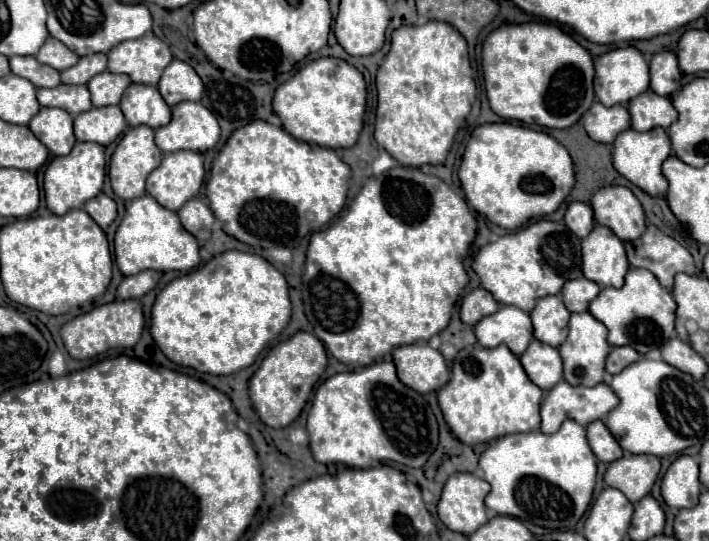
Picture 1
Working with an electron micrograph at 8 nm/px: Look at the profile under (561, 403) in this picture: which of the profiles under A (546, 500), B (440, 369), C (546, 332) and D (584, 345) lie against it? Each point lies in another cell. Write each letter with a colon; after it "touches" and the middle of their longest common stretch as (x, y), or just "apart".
A: touches (560, 426)
B: apart
C: apart
D: touches (582, 385)

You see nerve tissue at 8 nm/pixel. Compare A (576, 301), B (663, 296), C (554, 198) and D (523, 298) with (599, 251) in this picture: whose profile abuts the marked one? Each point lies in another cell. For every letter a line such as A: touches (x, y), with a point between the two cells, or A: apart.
A: touches (591, 280)
B: touches (623, 281)
C: apart
D: touches (580, 258)

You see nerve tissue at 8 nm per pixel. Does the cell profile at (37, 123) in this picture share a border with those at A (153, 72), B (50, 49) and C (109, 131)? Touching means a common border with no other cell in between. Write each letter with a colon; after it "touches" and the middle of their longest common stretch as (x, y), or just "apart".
A: apart
B: apart
C: touches (73, 129)

